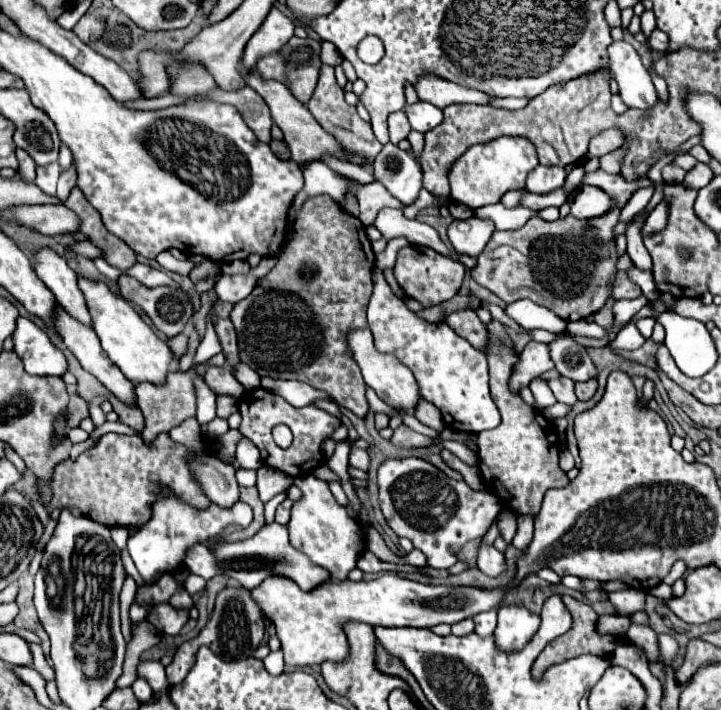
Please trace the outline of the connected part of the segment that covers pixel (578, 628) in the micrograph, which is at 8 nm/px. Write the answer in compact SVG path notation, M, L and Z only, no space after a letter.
M562 595L562 601L564 601L566 609L568 609L570 615L572 615L572 627L570 627L568 633L560 635L558 639L550 641L550 643L544 647L544 651L540 653L540 657L538 657L536 665L534 665L534 675L540 675L544 669L548 669L548 667L554 665L554 663L562 663L562 661L566 661L566 659L574 659L574 657L586 655L586 653L598 655L598 657L610 657L610 655L614 653L618 641L620 641L620 639L614 637L614 635L600 635L600 633L596 631L598 615L594 613L594 609L592 609L590 605L578 601L578 599L570 597L570 595Z

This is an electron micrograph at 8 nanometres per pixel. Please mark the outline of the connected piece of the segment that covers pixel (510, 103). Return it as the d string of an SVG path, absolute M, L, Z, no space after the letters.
M494 97L494 103L492 105L496 105L496 107L506 107L506 109L520 109L520 107L526 107L530 103L530 99L528 97L522 97L522 99L498 99L498 97Z

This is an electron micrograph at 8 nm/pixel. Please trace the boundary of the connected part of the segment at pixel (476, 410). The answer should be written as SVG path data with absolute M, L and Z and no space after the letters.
M374 269L374 293L368 305L368 327L374 335L376 349L398 357L398 361L414 373L420 395L440 409L448 429L476 435L500 425L500 413L488 391L486 353L474 349L446 323L426 323L416 317L416 313L406 307L404 299L392 293L380 269Z

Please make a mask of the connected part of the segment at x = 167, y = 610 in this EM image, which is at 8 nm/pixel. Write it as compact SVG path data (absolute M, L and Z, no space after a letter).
M170 603L154 605L148 621L166 635L178 635L182 625L188 621L188 609L174 609Z

